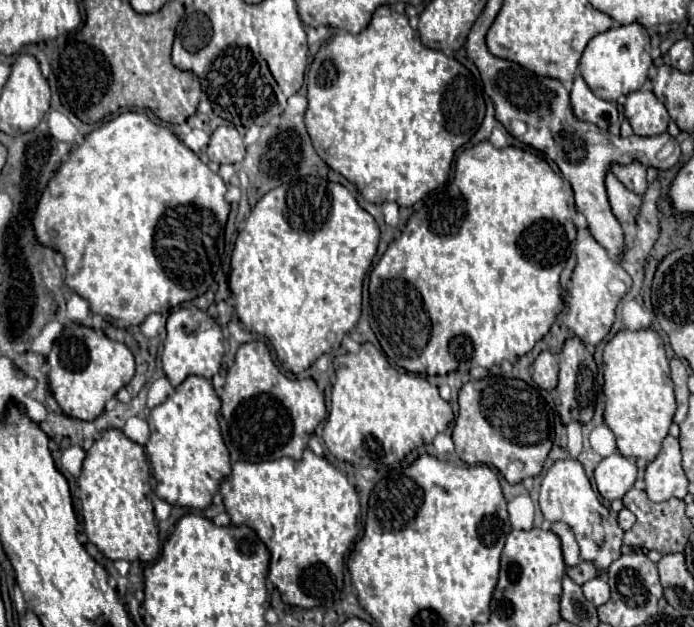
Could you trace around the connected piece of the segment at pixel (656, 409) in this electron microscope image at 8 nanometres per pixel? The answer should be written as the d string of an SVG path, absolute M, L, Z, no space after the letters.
M649 328L617 332L603 352L603 376L603 392L607 396L605 424L617 436L619 452L635 460L657 458L677 408L669 378L669 358L659 336Z

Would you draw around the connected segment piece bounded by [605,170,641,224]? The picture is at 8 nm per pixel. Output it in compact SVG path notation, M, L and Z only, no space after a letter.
M611 170L605 176L605 188L607 188L611 210L617 216L617 220L633 224L635 222L635 214L637 214L637 210L641 206L641 196L635 194L633 190L625 188Z

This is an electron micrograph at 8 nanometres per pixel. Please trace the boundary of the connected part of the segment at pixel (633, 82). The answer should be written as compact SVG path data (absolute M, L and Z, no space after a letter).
M627 24L609 28L603 34L597 34L585 48L579 70L585 78L587 86L597 94L601 100L617 100L629 92L639 90L647 80L647 70L651 66L649 56L649 34L641 24Z

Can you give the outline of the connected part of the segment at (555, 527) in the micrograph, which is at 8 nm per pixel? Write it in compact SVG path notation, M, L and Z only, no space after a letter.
M553 522L551 532L555 532L561 540L565 566L577 566L579 564L579 546L577 546L577 540L575 540L571 528L565 522Z

